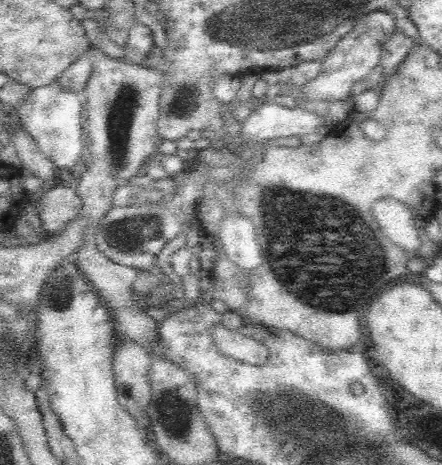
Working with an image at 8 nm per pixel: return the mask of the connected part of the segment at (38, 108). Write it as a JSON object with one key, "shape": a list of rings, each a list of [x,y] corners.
{"shape":[[[54,82],[50,86],[32,88],[28,98],[22,100],[22,104],[16,108],[24,130],[32,134],[32,138],[38,142],[40,152],[46,158],[50,158],[60,170],[72,172],[72,168],[82,158],[82,150],[88,148],[84,128],[82,128],[86,102],[88,102],[88,98],[84,92],[76,94]]]}

